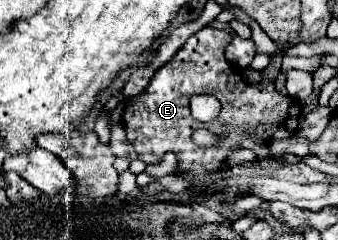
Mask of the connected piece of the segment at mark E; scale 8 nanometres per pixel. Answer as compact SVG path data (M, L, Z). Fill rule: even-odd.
M204 27L194 33L174 59L156 71L144 95L134 99L123 114L126 137L146 165L160 163L162 157L172 151L178 157L176 173L184 175L190 185L196 181L208 181L204 187L198 187L206 195L212 195L220 187L220 179L216 179L214 173L228 167L230 153L238 151L244 139L250 137L268 143L288 139L298 131L298 119L302 113L300 103L290 95L278 93L272 81L266 81L260 87L250 87L244 83L240 71L234 71L234 67L224 57L228 43L230 33L218 31L214 27ZM192 95L214 95L222 103L220 115L210 123L196 121L190 115ZM198 127L222 135L222 143L218 147L196 147L192 141L192 131Z

